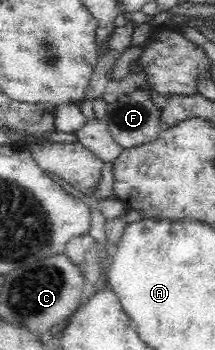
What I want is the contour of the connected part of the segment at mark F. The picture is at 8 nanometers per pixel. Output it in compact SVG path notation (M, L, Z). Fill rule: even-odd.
M139 87L131 94L119 95L115 102L107 105L105 124L108 126L111 136L123 149L151 142L157 138L162 130L159 126L162 110L157 109L153 99L151 99L150 92L150 89Z

